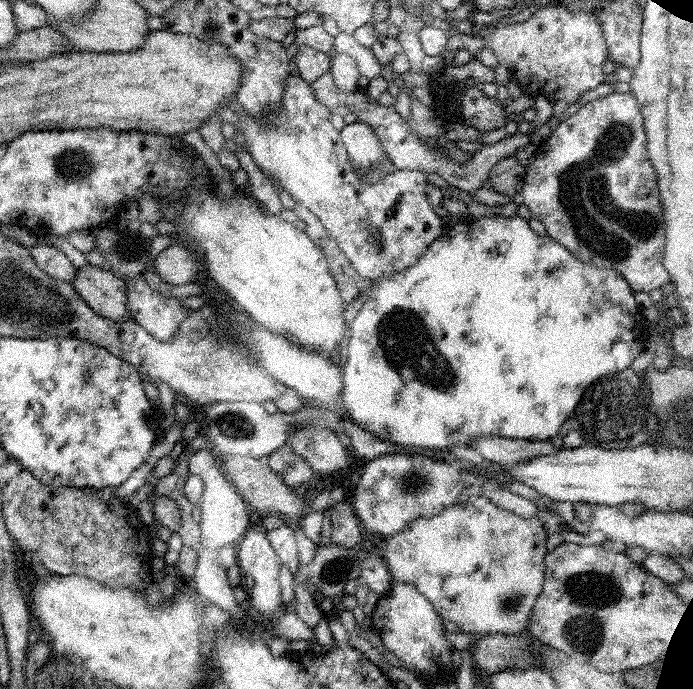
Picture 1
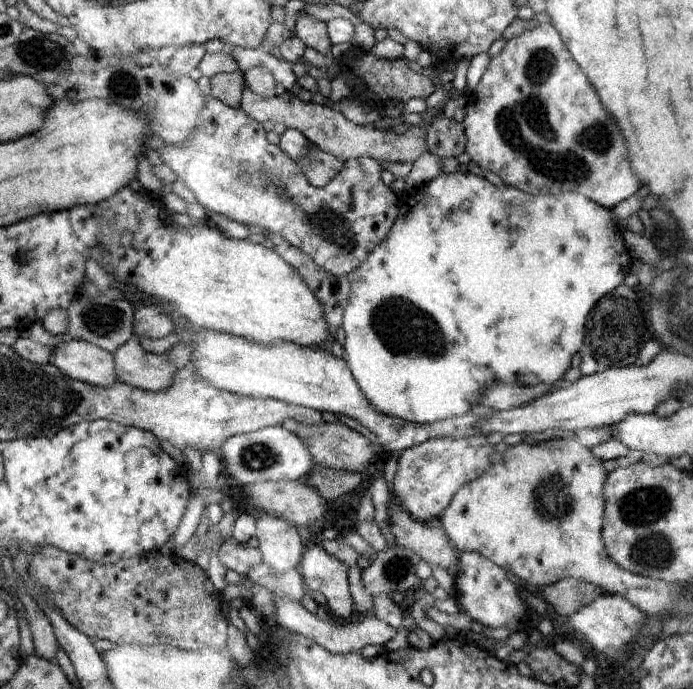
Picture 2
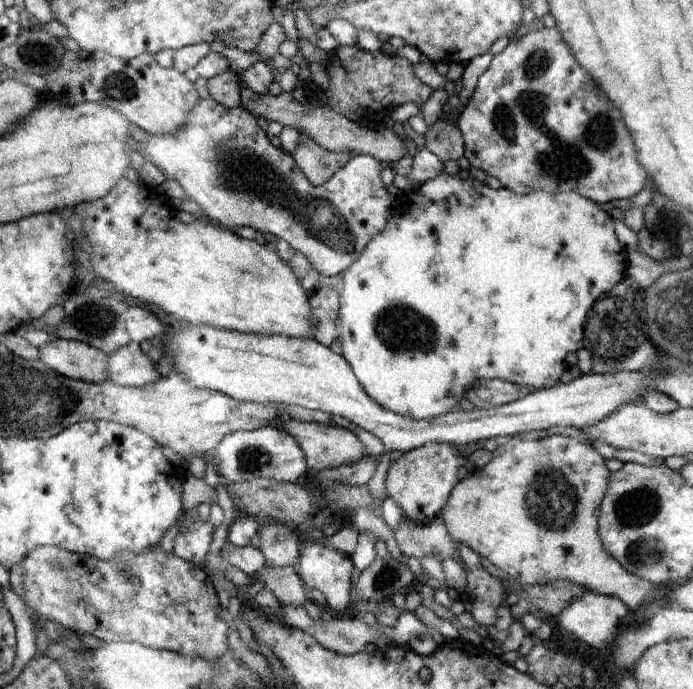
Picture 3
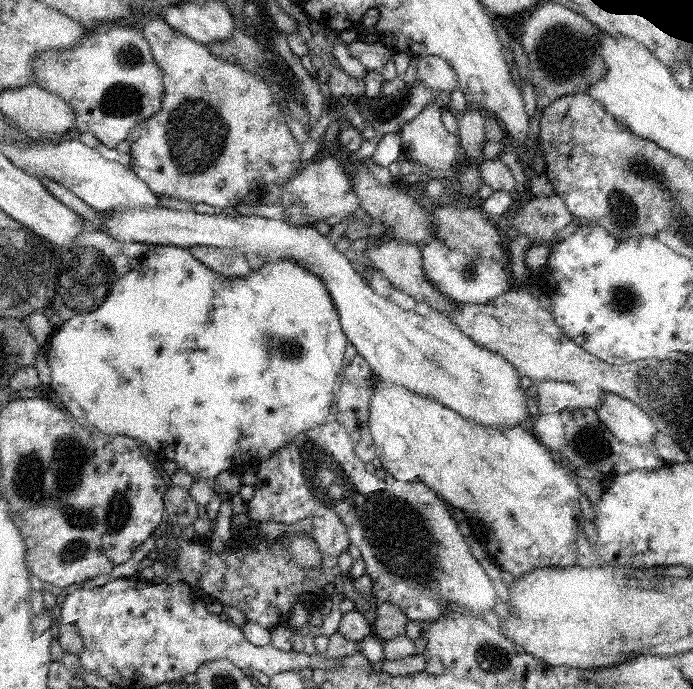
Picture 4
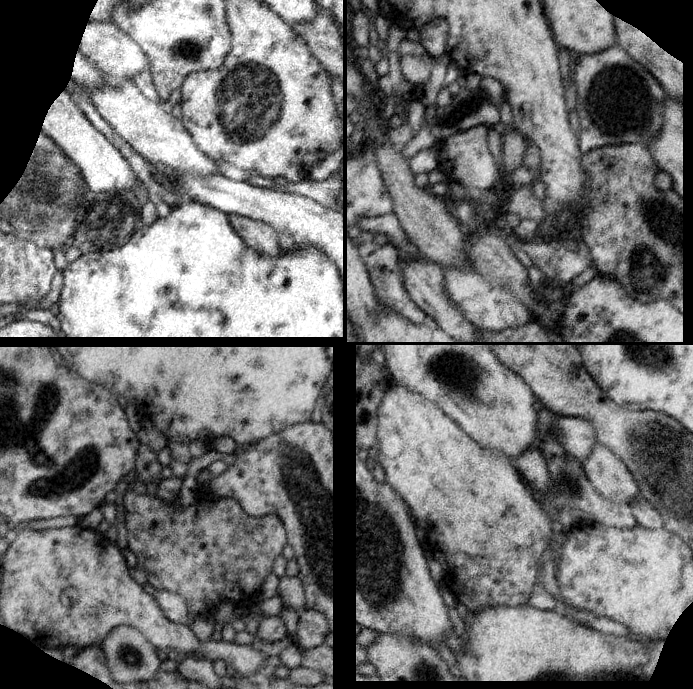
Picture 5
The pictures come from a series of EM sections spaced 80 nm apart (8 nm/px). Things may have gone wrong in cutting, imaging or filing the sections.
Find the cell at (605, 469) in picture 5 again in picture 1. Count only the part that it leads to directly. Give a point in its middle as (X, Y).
(105, 293)

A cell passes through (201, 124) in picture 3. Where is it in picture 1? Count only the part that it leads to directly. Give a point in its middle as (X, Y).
(383, 229)

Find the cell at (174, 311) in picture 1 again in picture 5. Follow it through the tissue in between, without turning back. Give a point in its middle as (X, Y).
(574, 434)

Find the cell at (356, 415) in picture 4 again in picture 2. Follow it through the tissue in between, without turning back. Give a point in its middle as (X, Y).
(332, 291)

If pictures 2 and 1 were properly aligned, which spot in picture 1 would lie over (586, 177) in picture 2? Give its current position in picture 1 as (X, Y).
(625, 256)

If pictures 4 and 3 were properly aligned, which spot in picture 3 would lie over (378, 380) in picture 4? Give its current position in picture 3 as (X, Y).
(298, 328)

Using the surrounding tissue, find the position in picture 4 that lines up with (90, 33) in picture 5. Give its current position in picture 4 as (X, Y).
(28, 104)

